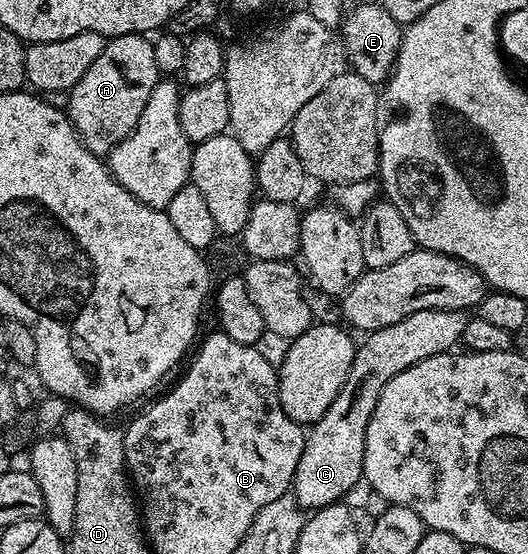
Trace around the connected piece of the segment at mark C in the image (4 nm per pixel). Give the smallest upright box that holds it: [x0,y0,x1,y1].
[292,310,468,512]

